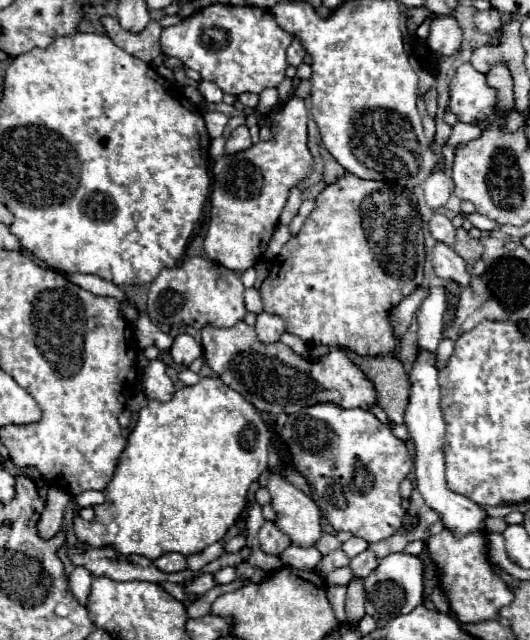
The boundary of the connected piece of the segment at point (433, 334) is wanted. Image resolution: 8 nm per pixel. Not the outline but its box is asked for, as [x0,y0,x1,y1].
[418,286,446,350]

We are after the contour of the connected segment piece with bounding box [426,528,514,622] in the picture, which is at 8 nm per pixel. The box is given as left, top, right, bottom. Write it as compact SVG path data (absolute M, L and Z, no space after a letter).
M442 530L428 538L428 550L432 560L438 564L442 572L442 588L450 602L452 612L456 612L462 622L484 622L498 618L498 610L508 606L514 594L506 588L506 584L492 572L492 564L486 552L486 536L468 534L466 538L456 538L450 530Z

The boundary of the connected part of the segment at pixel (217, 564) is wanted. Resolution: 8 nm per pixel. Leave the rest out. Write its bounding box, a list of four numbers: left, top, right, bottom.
[200,546,250,574]

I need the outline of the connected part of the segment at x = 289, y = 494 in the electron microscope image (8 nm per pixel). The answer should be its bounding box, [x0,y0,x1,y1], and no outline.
[268,472,320,546]

